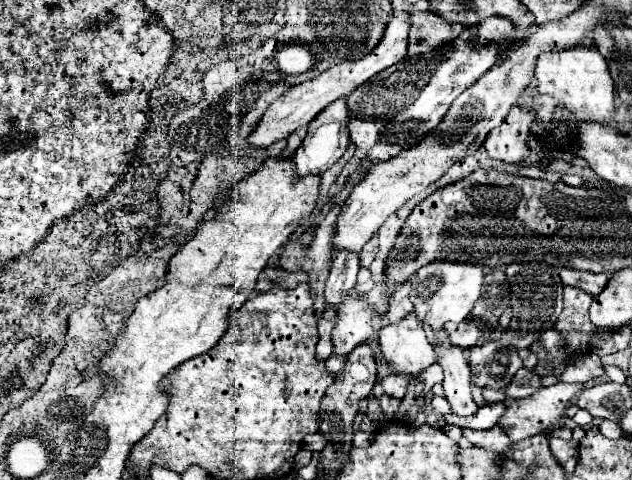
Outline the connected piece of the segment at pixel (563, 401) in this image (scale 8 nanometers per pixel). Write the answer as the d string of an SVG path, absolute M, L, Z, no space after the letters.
M556 384L556 386L546 386L546 388L540 388L536 394L528 396L528 398L522 398L522 400L512 400L512 398L502 398L504 404L508 406L506 414L498 420L500 426L506 430L506 434L512 438L512 442L520 442L520 440L526 440L534 434L544 434L548 432L550 428L558 426L568 404L584 390L584 384Z

